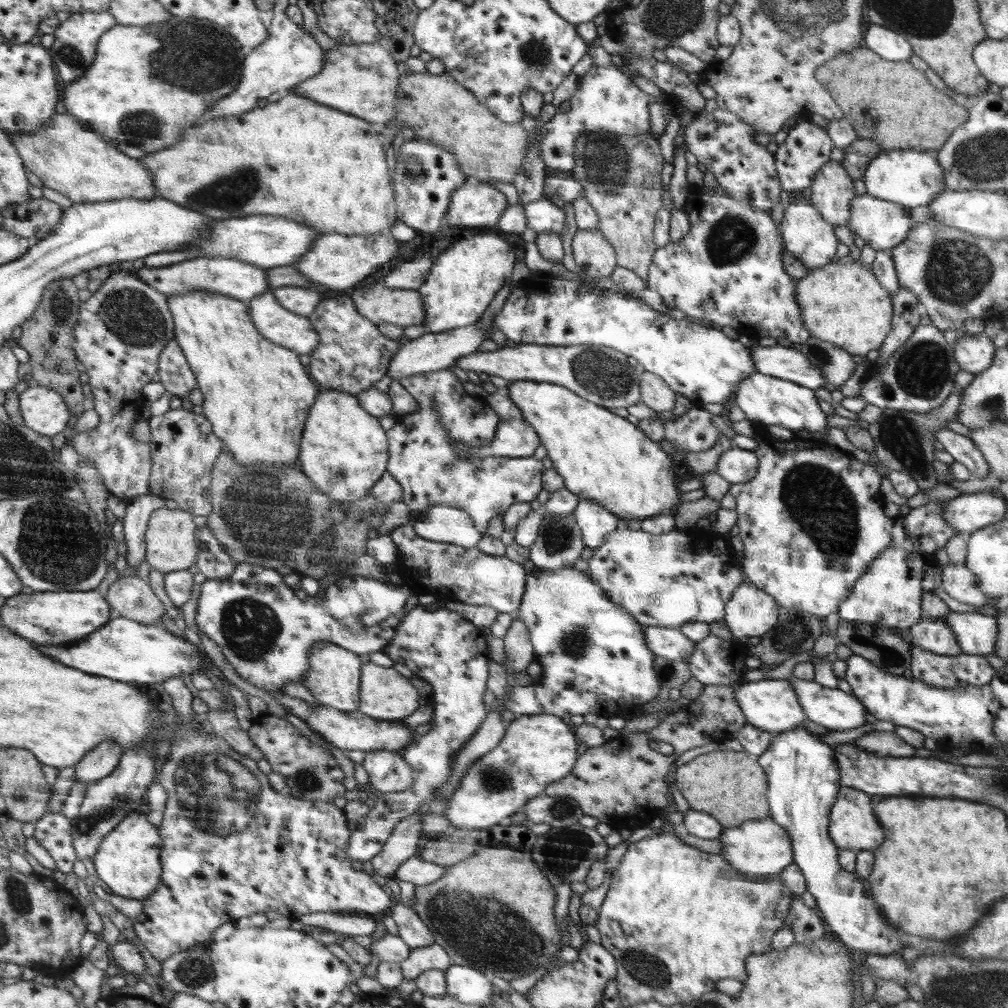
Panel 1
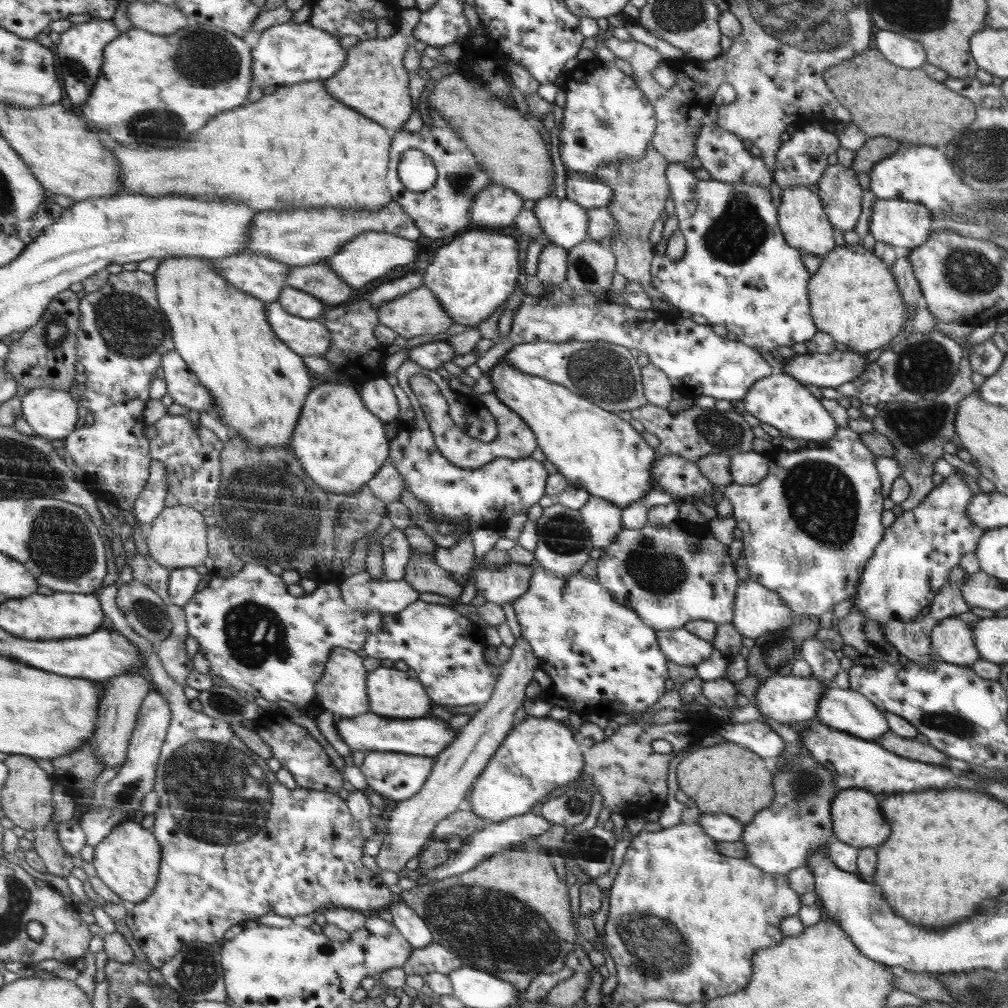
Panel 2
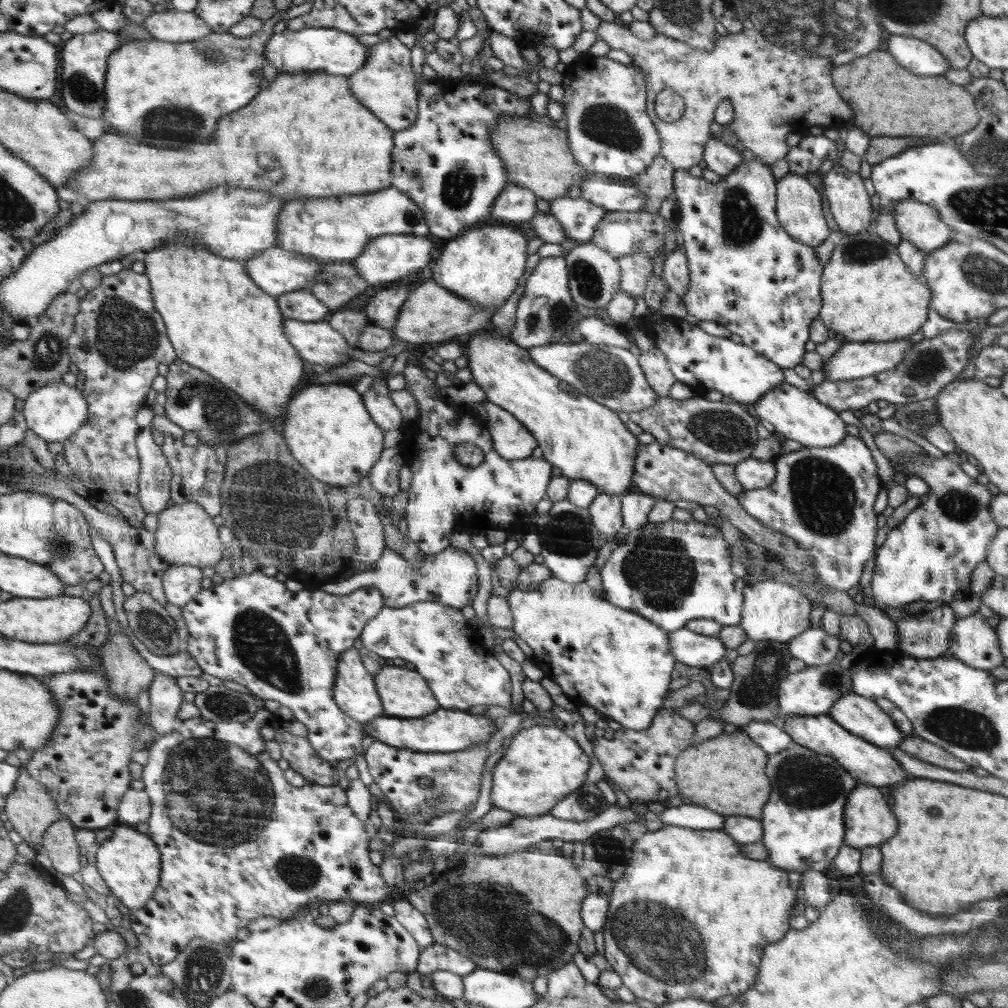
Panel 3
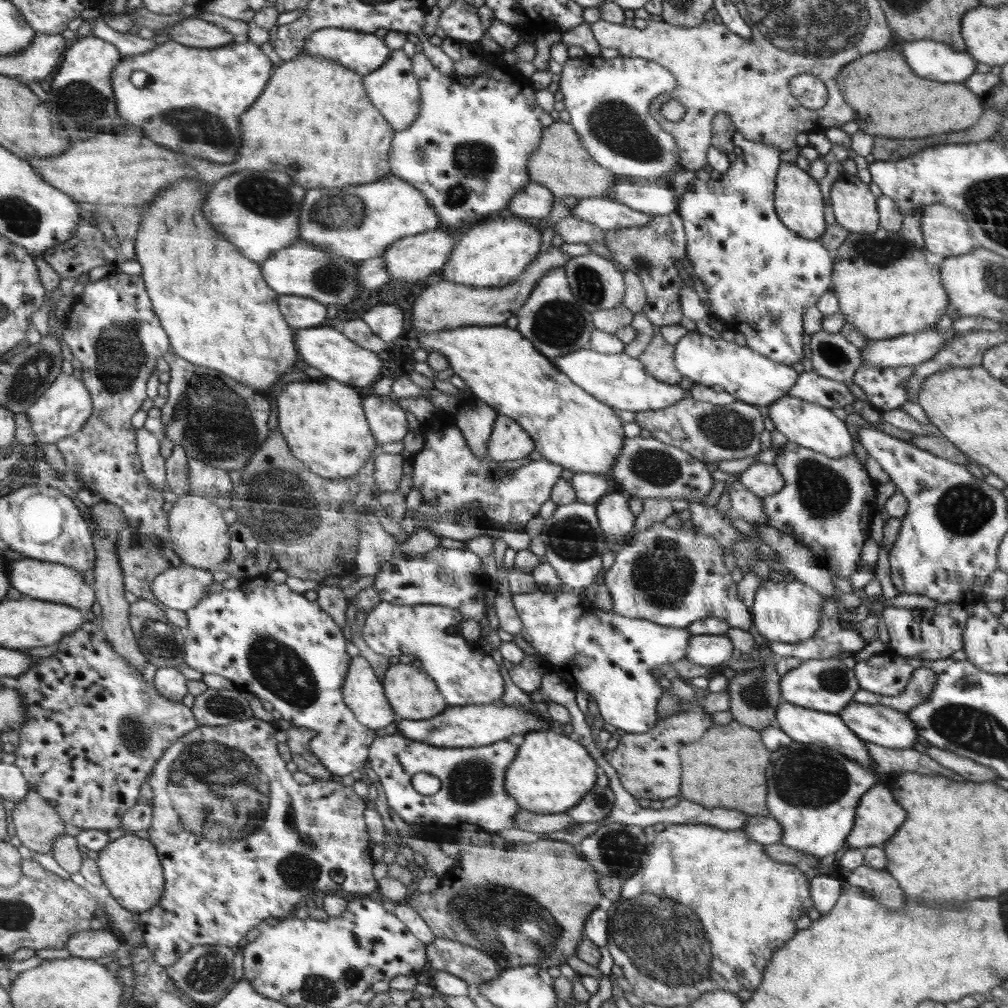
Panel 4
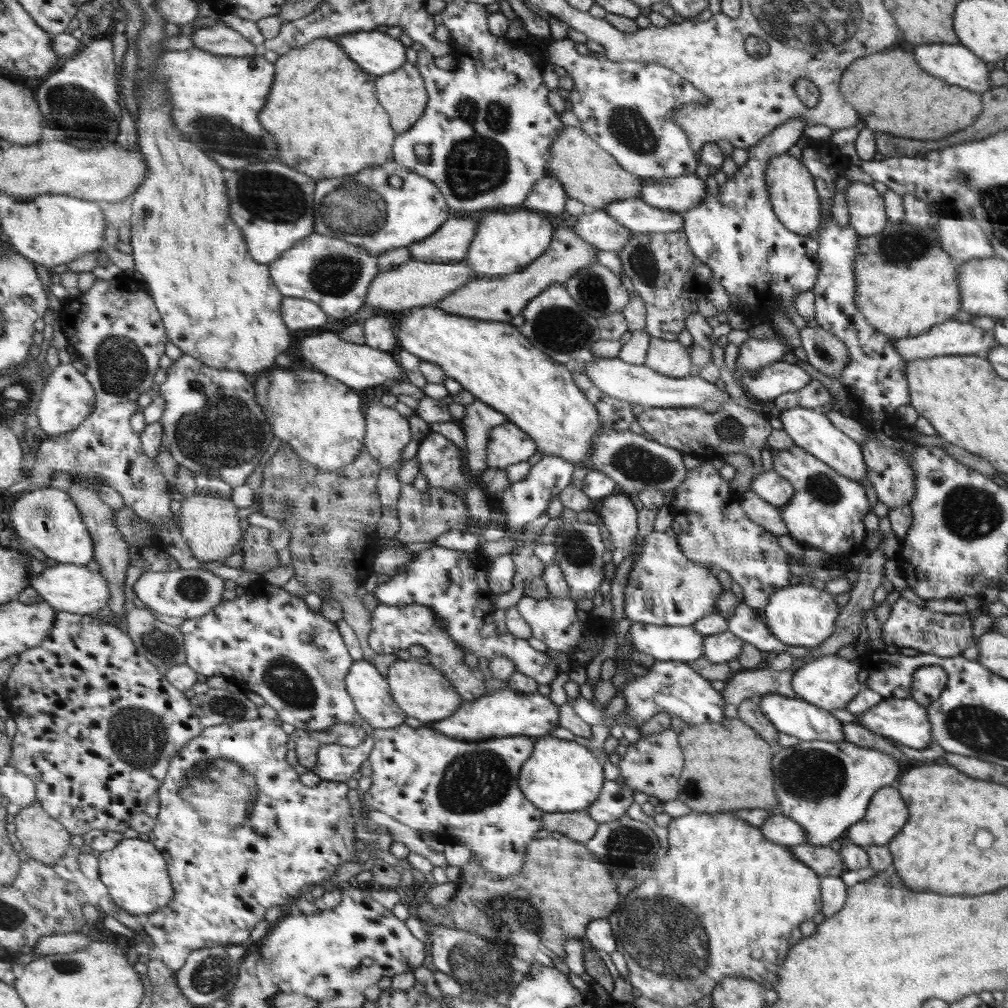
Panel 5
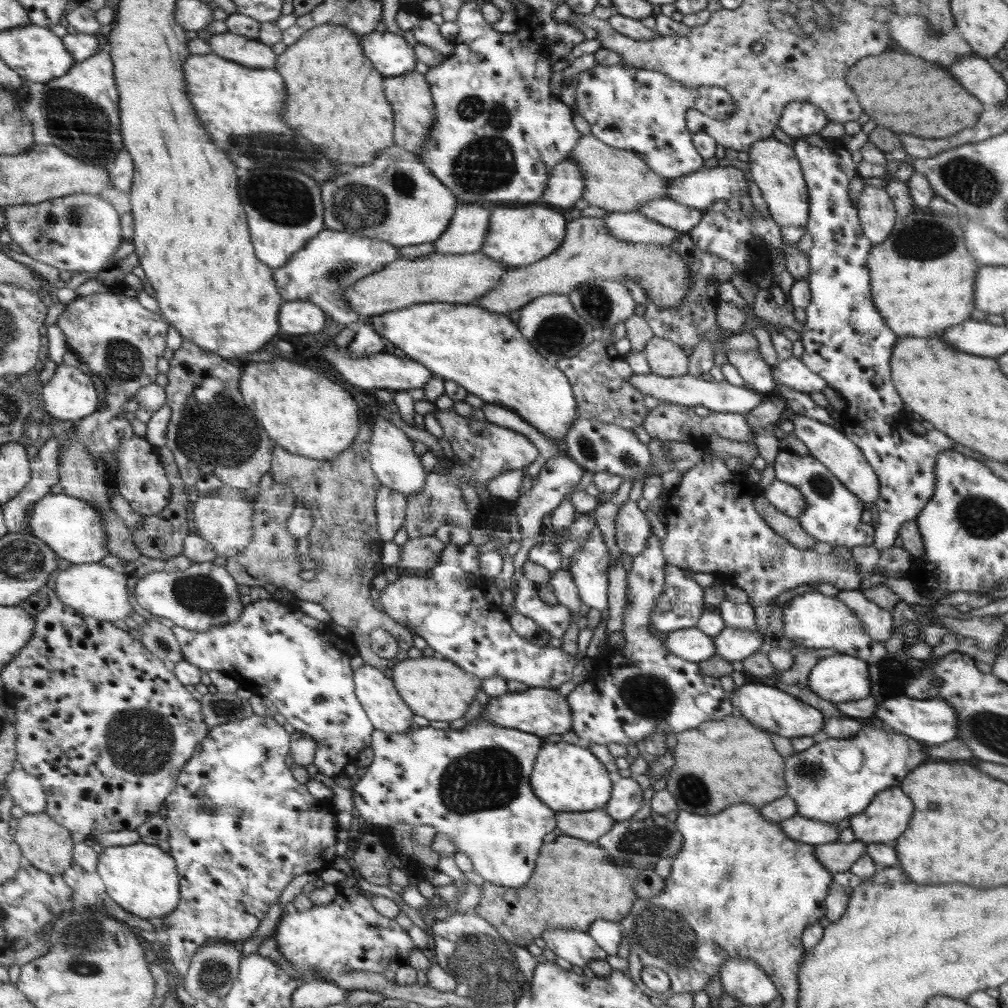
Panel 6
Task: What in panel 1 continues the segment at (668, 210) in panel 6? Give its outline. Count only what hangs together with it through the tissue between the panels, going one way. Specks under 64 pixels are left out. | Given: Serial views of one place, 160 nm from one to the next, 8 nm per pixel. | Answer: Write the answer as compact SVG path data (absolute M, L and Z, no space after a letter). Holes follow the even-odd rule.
M544 196L523 206L527 227L537 234L559 234L564 230L566 215L562 209L554 205Z

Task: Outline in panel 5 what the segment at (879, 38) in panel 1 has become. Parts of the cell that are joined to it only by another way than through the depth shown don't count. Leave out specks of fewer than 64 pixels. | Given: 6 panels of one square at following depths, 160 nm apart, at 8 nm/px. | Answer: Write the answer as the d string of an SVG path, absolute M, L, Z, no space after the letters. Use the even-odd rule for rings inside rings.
M960 43L924 44L918 46L914 54L924 62L924 70L936 74L936 78L944 78L981 95L993 89L986 62Z

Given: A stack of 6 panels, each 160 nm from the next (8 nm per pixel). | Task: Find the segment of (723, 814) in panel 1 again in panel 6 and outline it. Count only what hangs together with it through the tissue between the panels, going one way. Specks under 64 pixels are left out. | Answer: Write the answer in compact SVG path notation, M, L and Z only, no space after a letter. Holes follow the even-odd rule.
M734 715L728 716L720 722L703 722L697 728L700 730L687 729L676 734L677 744L674 748L676 752L673 751L675 763L667 777L667 789L676 799L679 811L692 812L692 814L718 814L732 804L748 802L754 806L766 806L772 800L778 800L787 794L787 786L784 782L784 760L774 750L768 734L764 734L762 730L748 724L745 718Z

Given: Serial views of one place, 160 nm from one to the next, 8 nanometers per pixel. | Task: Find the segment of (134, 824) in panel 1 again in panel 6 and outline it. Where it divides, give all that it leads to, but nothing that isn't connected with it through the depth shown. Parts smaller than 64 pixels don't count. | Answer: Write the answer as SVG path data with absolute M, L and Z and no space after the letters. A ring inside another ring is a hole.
M137 842L128 846L113 846L101 854L99 873L107 884L110 896L125 910L153 921L175 913L183 901L179 863L174 855L158 845Z

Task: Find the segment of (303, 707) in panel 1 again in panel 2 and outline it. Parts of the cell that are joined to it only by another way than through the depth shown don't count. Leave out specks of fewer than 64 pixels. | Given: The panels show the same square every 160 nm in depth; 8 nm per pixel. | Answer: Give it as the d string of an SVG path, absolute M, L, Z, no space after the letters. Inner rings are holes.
M368 713L354 718L335 717L333 720L335 729L344 742L349 746L350 750L356 751L380 751L404 754L416 754L420 756L435 757L438 753L442 753L448 745L454 742L458 737L458 732L446 725L446 721L433 716L416 719L396 719L391 717L382 717L378 714Z

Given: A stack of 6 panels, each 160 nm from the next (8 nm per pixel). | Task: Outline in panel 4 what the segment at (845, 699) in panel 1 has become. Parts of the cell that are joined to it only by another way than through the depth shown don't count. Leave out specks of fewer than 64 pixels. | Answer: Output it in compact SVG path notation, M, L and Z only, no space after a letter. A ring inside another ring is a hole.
M853 700L839 714L866 743L901 749L916 748L921 741L911 716L892 706L865 705Z

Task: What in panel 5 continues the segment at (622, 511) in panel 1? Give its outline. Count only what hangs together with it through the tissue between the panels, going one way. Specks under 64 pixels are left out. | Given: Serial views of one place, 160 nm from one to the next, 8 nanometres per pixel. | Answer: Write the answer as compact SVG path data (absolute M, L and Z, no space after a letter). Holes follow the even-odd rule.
M435 305L415 307L404 312L406 314L402 318L396 316L395 320L398 344L403 346L403 350L408 350L422 361L437 364L447 377L457 380L463 390L468 390L494 410L502 411L510 422L526 431L539 444L540 453L558 456L576 465L590 466L592 442L604 424L599 419L597 408L587 399L583 390L576 386L565 363L557 363L544 354L527 335L508 322L468 318Z

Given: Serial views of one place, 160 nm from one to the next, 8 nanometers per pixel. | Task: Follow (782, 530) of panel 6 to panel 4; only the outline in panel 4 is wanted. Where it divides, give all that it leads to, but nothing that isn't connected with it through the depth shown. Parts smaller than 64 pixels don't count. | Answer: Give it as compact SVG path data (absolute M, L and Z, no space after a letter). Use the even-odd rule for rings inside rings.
M739 481L730 482L725 486L729 490L732 501L732 511L746 522L756 526L769 526L767 517L764 515L762 498L756 496Z

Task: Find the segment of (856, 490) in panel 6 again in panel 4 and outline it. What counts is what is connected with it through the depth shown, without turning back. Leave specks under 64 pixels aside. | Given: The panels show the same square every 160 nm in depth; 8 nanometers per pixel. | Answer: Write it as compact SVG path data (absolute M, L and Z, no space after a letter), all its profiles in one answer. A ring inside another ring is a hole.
M788 394L769 405L768 418L773 420L776 430L786 436L788 441L807 447L808 450L826 454L828 458L844 458L852 454L854 440L846 424L838 420L828 407L794 398Z

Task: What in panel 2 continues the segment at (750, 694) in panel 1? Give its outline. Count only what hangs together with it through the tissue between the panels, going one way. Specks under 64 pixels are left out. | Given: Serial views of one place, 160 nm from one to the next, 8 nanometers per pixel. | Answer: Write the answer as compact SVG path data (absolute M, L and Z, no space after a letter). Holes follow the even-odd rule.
M775 675L767 678L754 694L754 702L757 702L757 708L760 714L766 719L774 719L782 724L792 724L803 720L814 720L818 714L818 704L826 693L828 684L822 679L814 676L802 678L800 676Z

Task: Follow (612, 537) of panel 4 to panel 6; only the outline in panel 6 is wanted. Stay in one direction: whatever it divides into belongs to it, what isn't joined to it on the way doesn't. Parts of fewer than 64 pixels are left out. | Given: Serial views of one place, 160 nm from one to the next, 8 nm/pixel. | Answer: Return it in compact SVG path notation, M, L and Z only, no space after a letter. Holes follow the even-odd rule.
M626 500L615 518L615 539L617 547L624 552L634 556L642 553L649 545L650 524L644 518L642 510L638 510L636 502Z

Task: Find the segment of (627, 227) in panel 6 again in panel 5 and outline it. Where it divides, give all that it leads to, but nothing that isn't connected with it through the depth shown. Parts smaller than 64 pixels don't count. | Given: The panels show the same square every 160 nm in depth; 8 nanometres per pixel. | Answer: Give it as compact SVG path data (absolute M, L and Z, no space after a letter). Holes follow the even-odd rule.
M602 209L586 210L573 226L584 240L605 251L618 252L636 236Z

